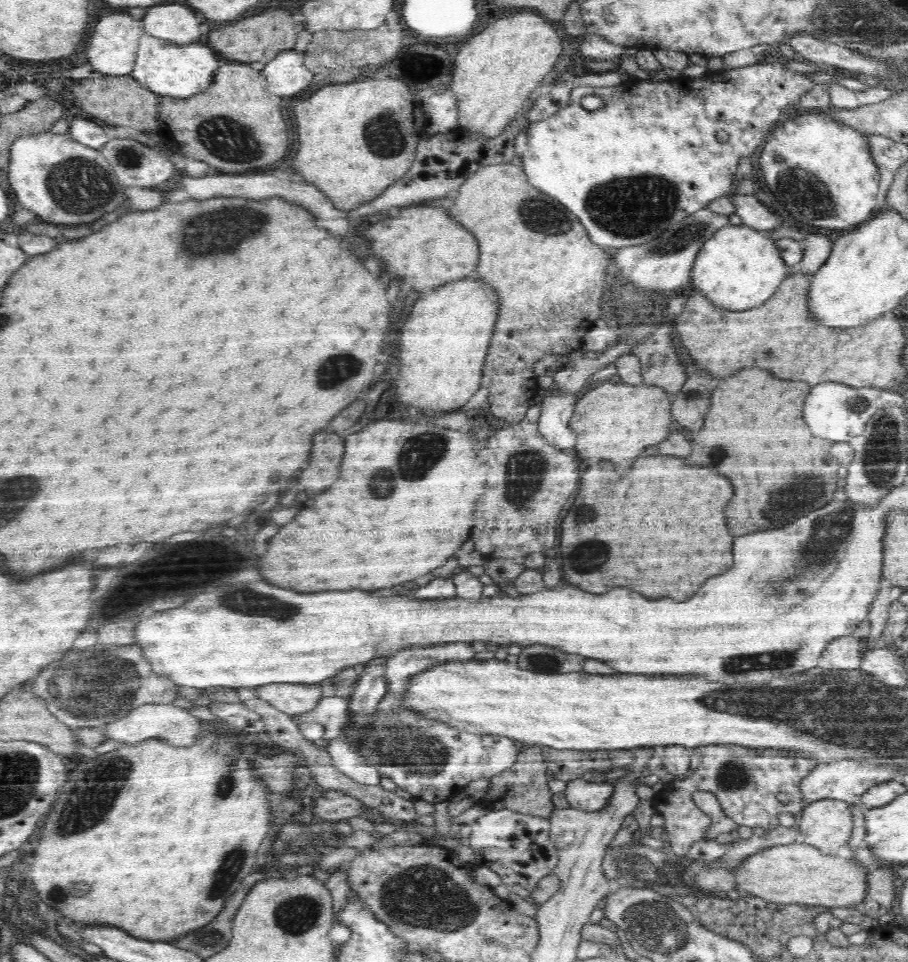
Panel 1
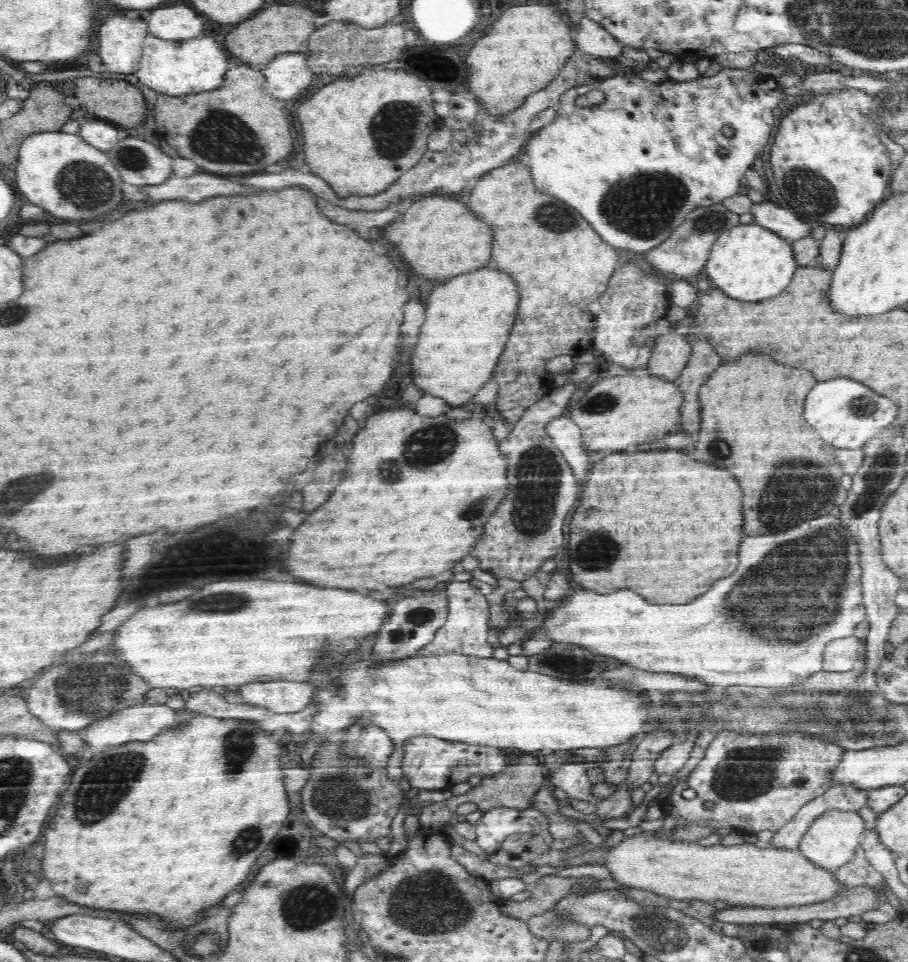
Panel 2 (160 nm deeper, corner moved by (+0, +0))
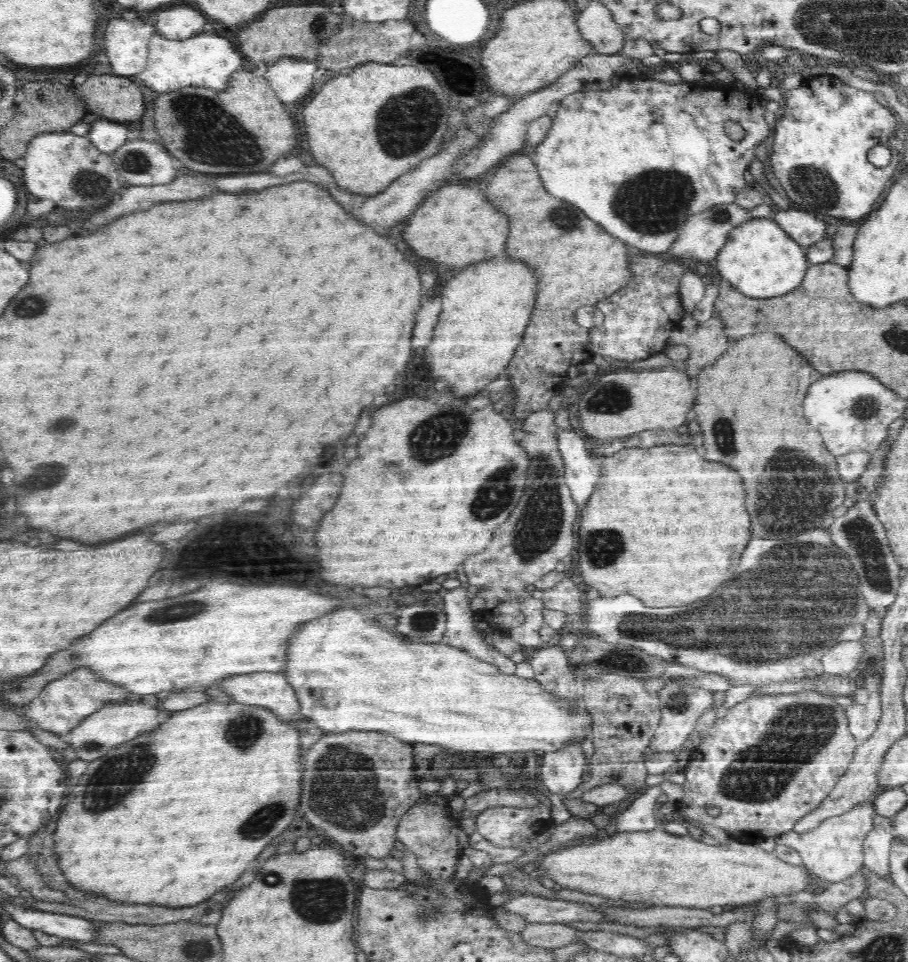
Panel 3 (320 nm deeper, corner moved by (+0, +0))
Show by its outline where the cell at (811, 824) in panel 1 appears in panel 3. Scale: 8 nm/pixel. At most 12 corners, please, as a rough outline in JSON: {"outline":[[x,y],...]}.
{"outline":[[873,798],[816,828],[777,835],[819,882],[864,867]]}

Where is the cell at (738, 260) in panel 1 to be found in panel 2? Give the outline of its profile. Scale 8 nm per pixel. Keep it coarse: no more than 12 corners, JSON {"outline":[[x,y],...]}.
{"outline":[[755,222],[719,234],[702,275],[753,303],[788,288],[792,245]]}

